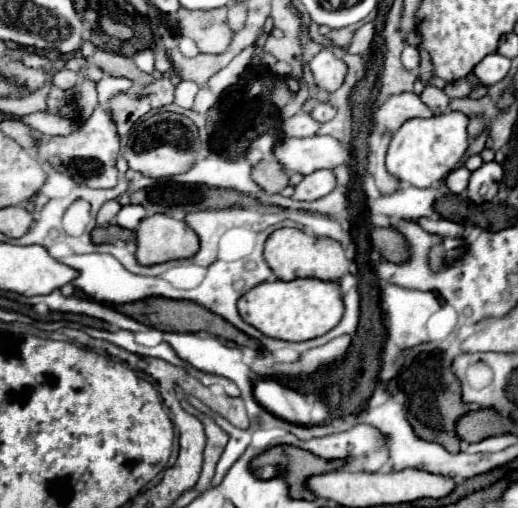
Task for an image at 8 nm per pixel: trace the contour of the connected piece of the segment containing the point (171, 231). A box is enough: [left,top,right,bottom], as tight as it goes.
[137,215,199,265]

